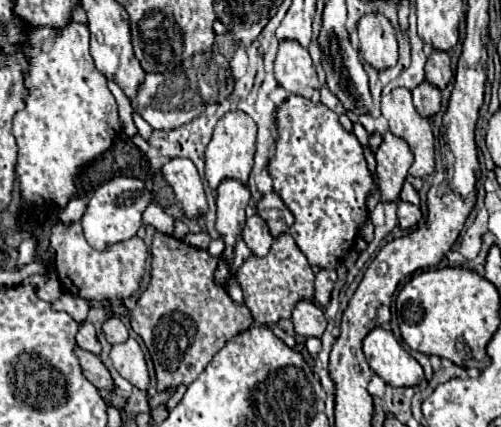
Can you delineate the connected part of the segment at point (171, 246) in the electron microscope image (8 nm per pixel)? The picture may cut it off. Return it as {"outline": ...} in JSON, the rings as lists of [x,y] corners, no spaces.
{"outline":[[[155,232],[153,244],[149,248],[151,254],[151,280],[147,288],[137,298],[135,308],[131,310],[131,328],[143,338],[157,374],[157,388],[167,392],[169,388],[177,388],[179,384],[191,384],[211,362],[211,358],[225,346],[229,338],[239,332],[249,330],[253,318],[243,304],[235,304],[221,286],[213,280],[213,270],[217,268],[219,258],[211,256],[207,250],[193,248],[183,240]]]}

